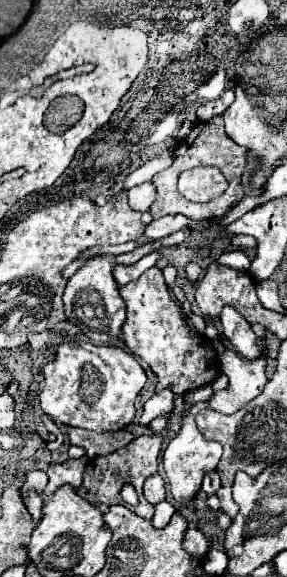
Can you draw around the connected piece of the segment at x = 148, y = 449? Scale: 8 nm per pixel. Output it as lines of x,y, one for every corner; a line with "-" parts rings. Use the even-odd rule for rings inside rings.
159,434
137,436
133,442
129,442
127,446
123,446
115,454
107,454
107,456
89,460
87,468
85,468
85,474
83,474
83,484
81,484
81,488
77,488
77,494
83,496
85,500
89,500
91,504
105,504
105,506
123,504
131,512
135,512
137,516
141,516
145,520
151,520
153,518
153,506
145,500
141,488
143,488
143,482
145,482
147,476
157,474
157,458
159,458
159,452
161,452
161,442
163,442
163,438
-
125,484
133,484
135,486
135,490
139,494
139,504
137,506
129,506
121,498
119,492
121,492
121,488

